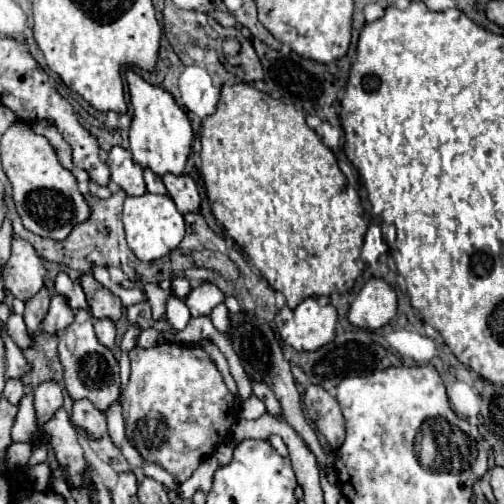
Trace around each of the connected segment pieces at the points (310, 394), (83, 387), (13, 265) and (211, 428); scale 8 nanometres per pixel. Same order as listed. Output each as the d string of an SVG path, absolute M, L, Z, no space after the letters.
M310 385L304 393L304 407L316 429L336 451L344 443L344 415L340 411L338 401L326 389Z
M84 309L76 311L74 323L58 333L58 355L60 363L64 369L64 387L68 395L78 401L78 399L88 399L92 401L102 413L106 413L108 407L118 403L120 397L120 365L110 349L98 343L94 327L92 327L92 315Z
M12 239L12 255L2 269L4 287L18 299L28 301L34 297L46 277L46 269L34 247L24 239Z
M162 343L152 349L134 347L130 351L130 361L132 373L122 395L122 417L128 441L146 461L162 465L178 483L184 483L200 465L200 459L214 453L216 447L230 437L230 429L236 423L236 399L200 345Z

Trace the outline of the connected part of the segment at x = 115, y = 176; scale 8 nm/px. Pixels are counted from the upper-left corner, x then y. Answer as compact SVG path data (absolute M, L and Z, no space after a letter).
M112 147L108 153L108 167L112 181L120 185L128 195L146 193L146 183L142 177L142 167L132 161L132 153L124 147Z

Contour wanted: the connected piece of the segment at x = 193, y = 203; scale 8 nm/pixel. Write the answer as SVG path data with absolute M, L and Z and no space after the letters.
M164 175L162 181L168 189L168 195L172 197L172 201L176 203L176 207L182 215L196 213L200 209L200 195L198 195L198 189L196 189L196 183L192 177L188 177L188 175Z

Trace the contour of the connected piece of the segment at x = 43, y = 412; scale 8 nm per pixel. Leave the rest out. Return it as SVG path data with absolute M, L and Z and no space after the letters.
M54 381L40 383L34 389L34 409L36 409L36 421L44 425L52 419L56 409L62 407L62 389Z

